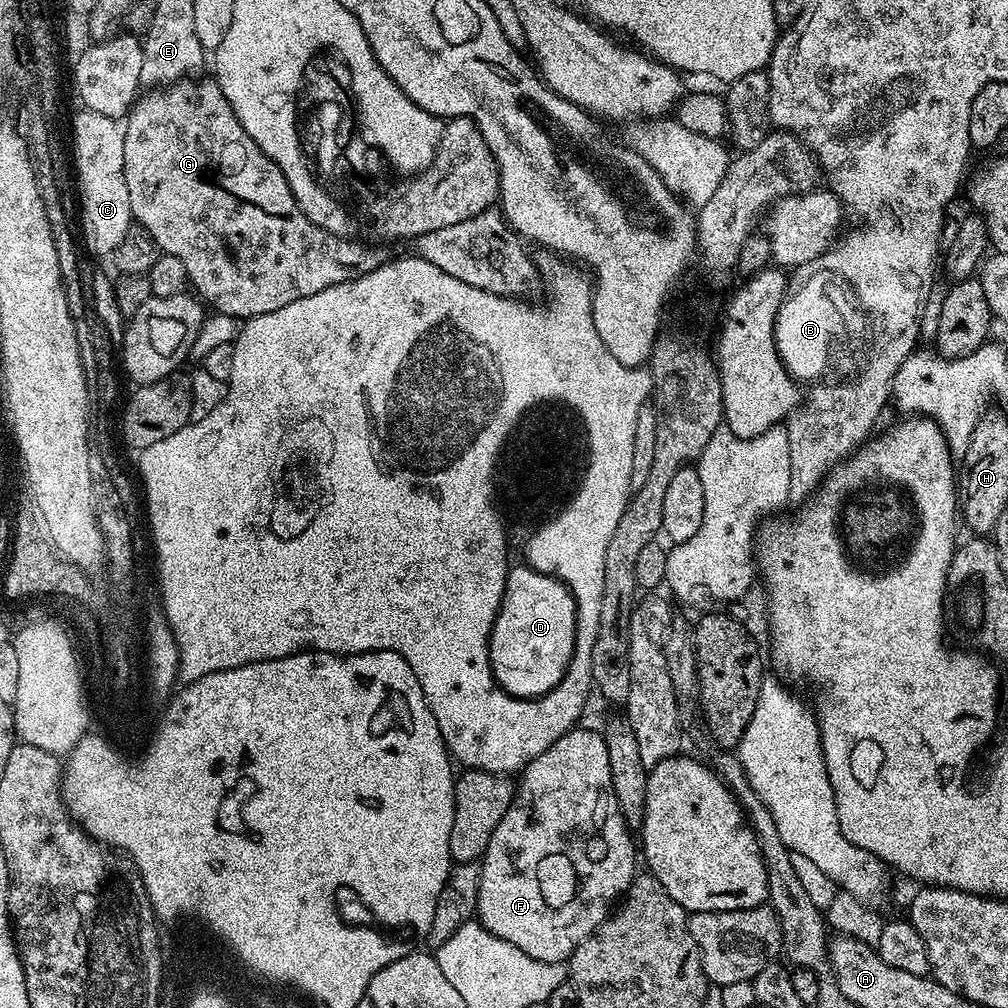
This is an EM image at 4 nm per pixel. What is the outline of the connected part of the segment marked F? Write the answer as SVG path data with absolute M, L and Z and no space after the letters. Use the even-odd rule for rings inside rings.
M577 726L571 732L566 733L558 742L554 742L538 758L525 764L519 773L518 783L514 788L512 805L510 810L498 822L498 830L490 838L490 846L484 851L482 863L480 864L480 885L478 886L478 902L476 903L475 919L480 921L480 925L490 934L510 942L510 946L518 946L522 954L530 954L538 962L550 962L559 964L567 961L581 942L588 939L603 920L608 919L613 911L614 905L628 891L632 885L633 876L637 875L636 860L638 864L638 848L634 843L633 833L628 824L622 818L618 798L614 798L614 782L610 778L610 757L606 755L606 742L599 731L591 732L585 726Z

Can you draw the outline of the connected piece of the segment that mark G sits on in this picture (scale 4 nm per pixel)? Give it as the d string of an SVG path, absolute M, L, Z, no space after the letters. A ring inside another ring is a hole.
M215 79L195 80L177 82L161 87L159 90L149 91L145 100L143 97L132 105L132 110L128 113L126 123L123 125L122 166L126 178L126 191L130 194L133 221L148 231L150 238L154 238L157 249L163 255L178 258L186 265L186 274L191 287L193 289L196 287L195 295L209 309L227 316L234 316L237 321L243 322L258 314L270 314L270 310L282 310L282 306L290 306L290 302L298 302L298 298L310 298L310 294L318 294L318 290L326 290L330 286L338 286L342 282L353 280L367 272L373 272L378 265L385 263L386 255L384 256L382 249L363 248L356 240L343 240L340 234L327 232L326 229L312 224L310 218L306 218L306 214L298 206L282 170L262 152L254 139L250 138L250 134L242 130L230 102L226 102Z

